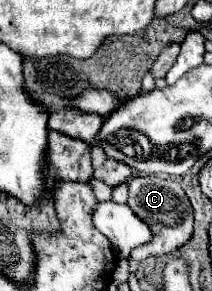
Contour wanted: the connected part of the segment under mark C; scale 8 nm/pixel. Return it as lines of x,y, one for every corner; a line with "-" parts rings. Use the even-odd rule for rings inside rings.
146,175
146,177
132,177
128,181
128,201
126,205
134,211
136,217
140,217
152,231
152,239
146,245
136,247
130,257
134,261
142,261
150,255
162,255
170,253
176,247
184,245
192,237
192,205
176,181
160,179
156,175

